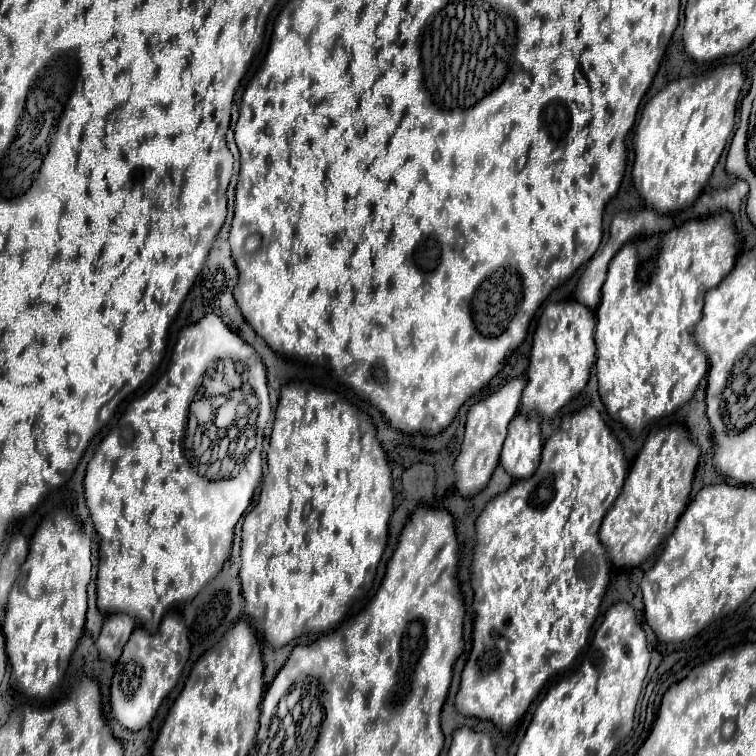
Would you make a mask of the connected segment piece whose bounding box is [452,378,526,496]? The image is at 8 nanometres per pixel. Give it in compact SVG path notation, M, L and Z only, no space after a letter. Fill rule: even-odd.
M514 378L514 380L506 382L498 392L478 400L476 404L470 406L460 454L456 456L454 466L452 466L454 476L456 476L454 486L456 486L456 492L460 496L476 496L490 482L492 472L494 472L494 468L498 466L498 460L500 460L500 450L502 450L504 438L508 434L508 424L518 414L518 406L520 406L524 386L526 386L526 378Z

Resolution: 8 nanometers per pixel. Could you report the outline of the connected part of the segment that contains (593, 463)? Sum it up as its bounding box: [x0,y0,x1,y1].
[454,406,628,734]

